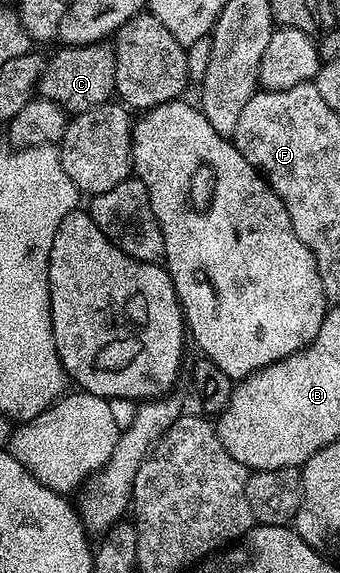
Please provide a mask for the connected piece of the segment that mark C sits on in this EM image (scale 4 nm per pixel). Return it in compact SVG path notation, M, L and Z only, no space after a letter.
M107 41L89 46L60 48L53 58L47 59L44 75L40 77L38 94L56 102L69 115L82 114L88 109L111 103L116 94L116 52Z

